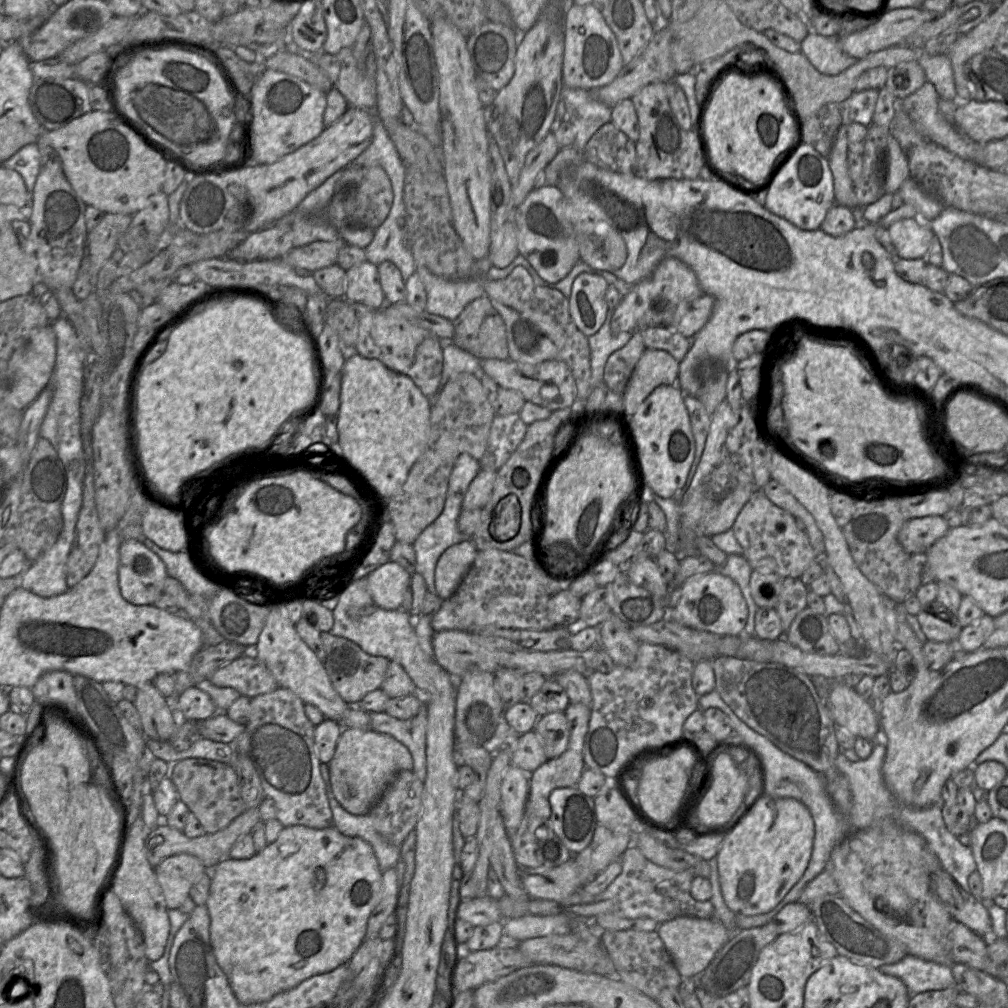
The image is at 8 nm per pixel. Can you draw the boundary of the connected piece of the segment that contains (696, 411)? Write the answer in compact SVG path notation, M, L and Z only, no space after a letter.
M684 395L684 403L689 414L691 429L695 440L695 456L685 484L672 497L678 503L681 502L696 473L710 430L712 415L707 412L705 406L695 396Z

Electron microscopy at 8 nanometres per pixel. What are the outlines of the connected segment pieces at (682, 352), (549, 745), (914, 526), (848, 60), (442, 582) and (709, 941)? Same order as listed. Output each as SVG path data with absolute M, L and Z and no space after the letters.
M651 326L642 331L646 349L664 350L681 362L689 351L689 339L668 326Z
M565 712L539 716L533 731L540 736L547 759L557 758L567 749L569 723Z
M932 515L906 520L898 533L898 541L911 554L925 553L950 527L942 516Z
M811 28L800 44L801 52L820 73L825 75L838 75L857 61L842 50L838 37L819 35Z
M466 539L447 548L435 568L435 588L442 600L451 597L473 564L478 549L472 539Z
M676 917L661 923L657 932L682 977L692 977L701 973L731 939L731 932L715 917L709 919Z

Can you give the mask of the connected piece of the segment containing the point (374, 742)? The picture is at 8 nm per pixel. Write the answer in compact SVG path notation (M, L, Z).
M343 728L328 767L332 791L339 804L353 815L365 815L399 772L413 769L413 759L408 748L389 734Z

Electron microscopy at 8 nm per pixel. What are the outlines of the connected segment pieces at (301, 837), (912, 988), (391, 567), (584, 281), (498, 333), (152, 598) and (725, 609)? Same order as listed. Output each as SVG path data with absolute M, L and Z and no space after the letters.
M303 825L284 827L277 839L248 859L230 857L215 867L206 867L211 874L211 884L206 907L210 916L210 942L216 961L225 973L237 1000L245 1005L266 1003L275 995L294 988L302 981L318 974L329 972L336 967L349 963L365 939L368 918L378 904L382 894L382 871L372 846L359 837L345 836L335 826L314 829Z
M907 955L897 963L883 965L878 969L885 975L903 981L909 996L931 990L944 990L956 982L951 967L913 955Z
M388 560L367 575L370 595L385 610L401 609L412 574L400 564Z
M586 272L579 274L573 282L569 297L570 314L578 329L587 337L597 333L605 321L608 286L603 276Z
M483 295L470 302L453 321L454 335L451 339L457 347L479 359L509 359L504 320L492 306L488 296Z
M124 540L119 550L118 583L122 597L134 605L153 605L164 592L165 564L143 542Z
M714 570L705 574L696 574L688 578L681 588L669 590L666 617L671 618L678 624L699 631L707 631L716 635L738 636L747 623L748 607L738 584L731 578Z

